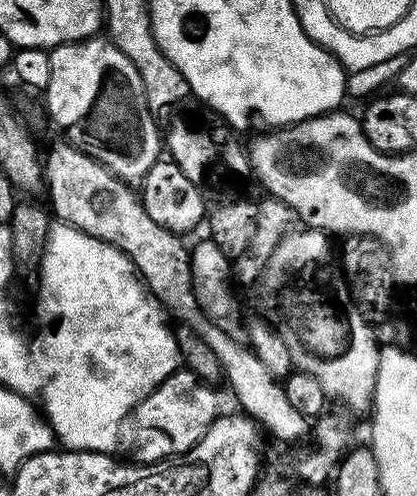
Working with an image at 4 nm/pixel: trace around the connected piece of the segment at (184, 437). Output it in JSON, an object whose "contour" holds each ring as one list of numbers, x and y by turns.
{"contour":[[183,367,170,373,154,391,133,410,129,418,135,453,140,462,163,463,174,453,186,455,220,416,219,397,202,377]]}

